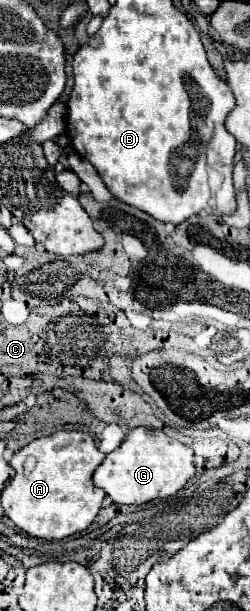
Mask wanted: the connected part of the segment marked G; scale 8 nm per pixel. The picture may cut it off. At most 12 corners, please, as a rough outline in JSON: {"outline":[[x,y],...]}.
{"outline":[[133,428],[93,474],[117,504],[177,494],[193,448]]}

